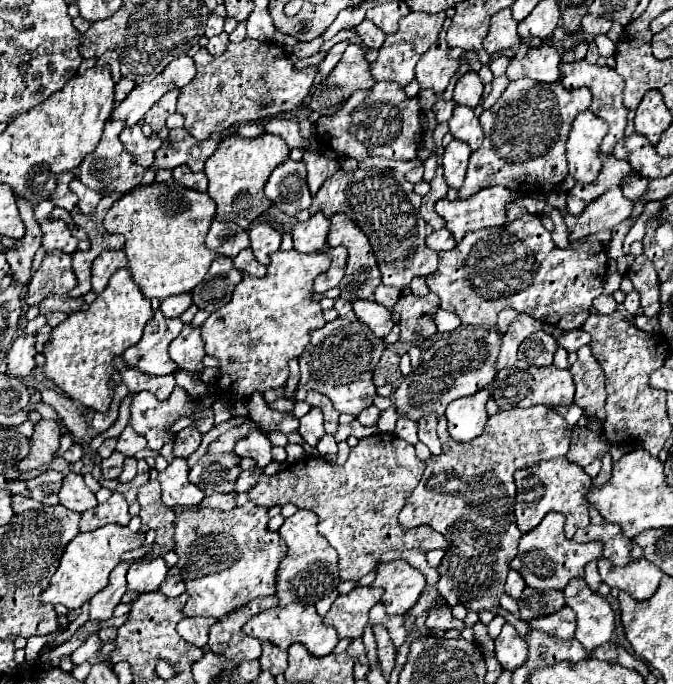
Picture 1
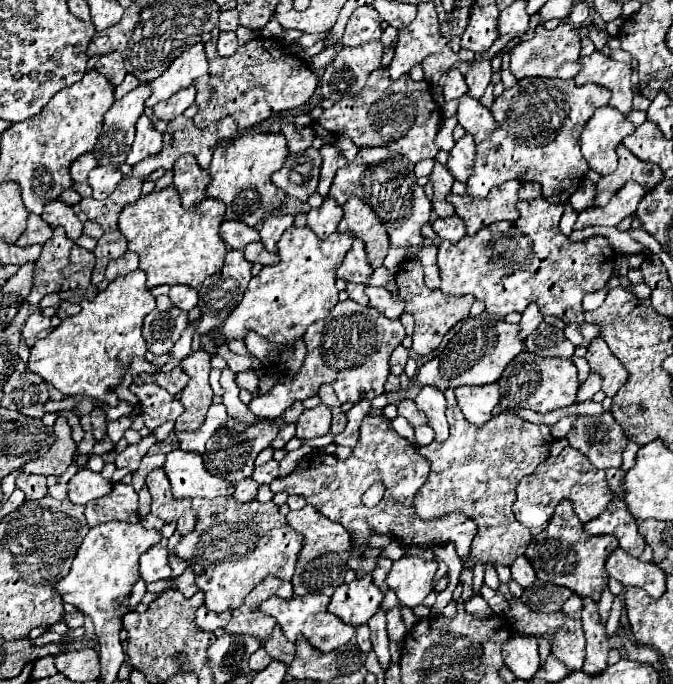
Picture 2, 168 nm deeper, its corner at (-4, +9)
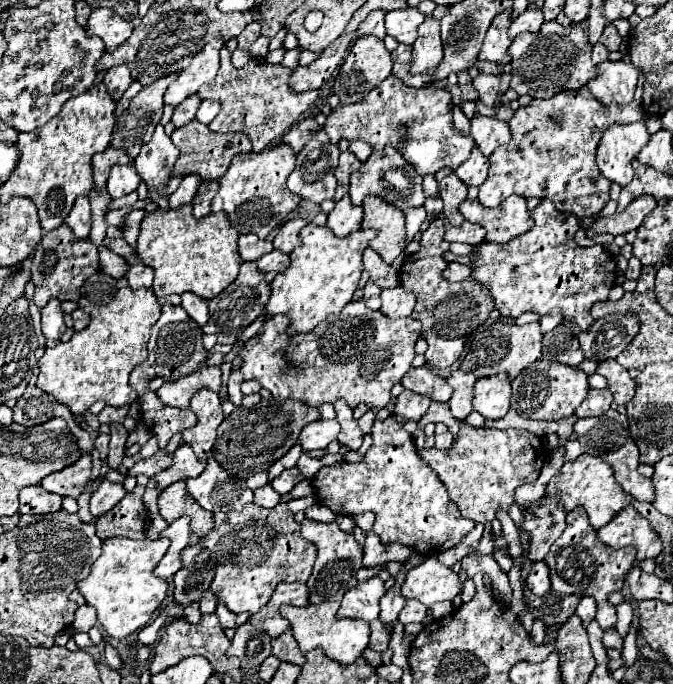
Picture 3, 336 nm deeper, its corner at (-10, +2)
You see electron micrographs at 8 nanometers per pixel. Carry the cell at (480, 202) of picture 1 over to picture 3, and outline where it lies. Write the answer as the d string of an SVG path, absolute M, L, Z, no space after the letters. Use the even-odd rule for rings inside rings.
M511 195L501 205L487 209L479 201L465 199L459 205L461 215L471 221L479 223L487 229L485 241L487 243L507 243L509 239L529 231L533 227L533 219L527 211L525 197Z

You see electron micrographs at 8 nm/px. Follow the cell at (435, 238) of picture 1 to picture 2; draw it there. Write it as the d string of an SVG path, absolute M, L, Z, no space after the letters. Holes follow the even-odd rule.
M453 214L453 216L449 216L449 218L443 218L443 220L437 218L437 220L433 222L433 230L437 232L439 238L451 240L451 242L459 242L459 240L467 234L465 222L463 222L457 214Z

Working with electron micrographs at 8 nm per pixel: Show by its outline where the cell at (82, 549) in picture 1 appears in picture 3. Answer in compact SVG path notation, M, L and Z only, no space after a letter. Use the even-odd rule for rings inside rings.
M127 537L103 539L103 553L91 565L91 573L77 585L77 591L85 597L87 605L97 609L97 621L103 631L113 639L123 639L143 629L153 611L165 599L167 581L153 577L153 569L169 547L169 539L141 539L133 541Z

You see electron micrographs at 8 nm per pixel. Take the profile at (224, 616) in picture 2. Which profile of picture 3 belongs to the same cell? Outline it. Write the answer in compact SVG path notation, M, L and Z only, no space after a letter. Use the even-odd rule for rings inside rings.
M217 603L215 613L217 613L217 617L219 617L221 629L237 629L241 623L245 623L245 621L249 619L247 613L243 613L243 615L235 615L235 613L231 613L223 603Z

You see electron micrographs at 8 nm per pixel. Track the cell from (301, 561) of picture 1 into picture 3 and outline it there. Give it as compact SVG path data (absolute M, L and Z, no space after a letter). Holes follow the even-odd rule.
M303 519L301 523L301 535L307 537L307 541L313 541L317 547L317 561L313 565L313 573L307 579L309 589L309 605L317 605L323 601L341 601L343 593L357 585L357 569L361 567L363 551L357 545L355 537L351 533L343 533L337 523L317 523Z

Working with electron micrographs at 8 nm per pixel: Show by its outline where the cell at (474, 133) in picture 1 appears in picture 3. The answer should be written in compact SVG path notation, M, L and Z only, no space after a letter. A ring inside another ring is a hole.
M475 113L471 119L471 137L483 155L491 155L499 145L509 141L509 125L495 117L483 117Z

